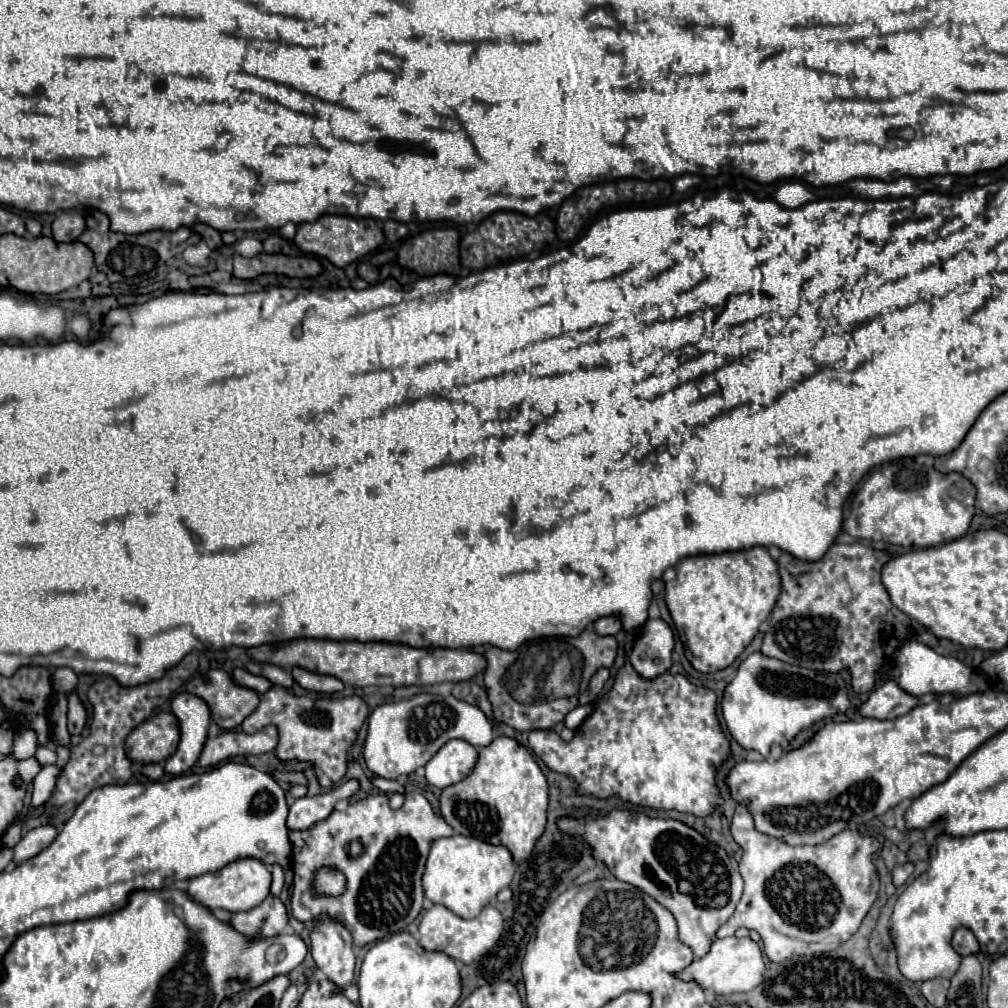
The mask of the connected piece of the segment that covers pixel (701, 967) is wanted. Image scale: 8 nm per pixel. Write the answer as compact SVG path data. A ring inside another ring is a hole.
M721 938L711 944L711 950L703 958L695 958L691 966L685 966L679 970L679 978L685 982L697 982L703 990L713 990L719 996L731 996L735 992L749 992L753 990L759 982L763 982L763 952L761 948L751 942L749 938Z

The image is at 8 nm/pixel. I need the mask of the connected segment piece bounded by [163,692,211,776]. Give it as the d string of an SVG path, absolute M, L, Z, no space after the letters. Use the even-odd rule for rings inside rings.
M189 692L177 694L171 700L171 710L179 720L181 742L177 752L165 760L163 770L169 776L181 776L193 768L201 754L201 748L207 740L211 712L199 696L193 696Z

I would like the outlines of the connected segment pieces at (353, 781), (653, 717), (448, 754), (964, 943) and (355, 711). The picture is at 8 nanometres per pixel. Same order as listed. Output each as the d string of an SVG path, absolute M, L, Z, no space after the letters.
M349 778L347 782L343 782L341 786L333 788L327 794L297 798L289 808L287 828L289 830L307 830L307 828L311 828L315 822L325 820L333 812L335 804L339 800L351 798L357 790L359 790L359 780L357 778Z
M625 662L615 678L613 678L613 686L607 694L603 694L595 704L593 704L593 710L591 714L583 720L583 724L575 730L575 736L573 740L565 742L561 740L558 734L552 730L533 730L529 734L529 748L555 772L559 774L565 774L569 778L573 778L577 782L577 794L587 794L587 796L593 796L593 798L611 798L611 796L619 796L623 802L631 802L633 806L643 806L643 808L653 808L653 810L679 810L679 812L689 812L689 814L695 814L695 816L707 816L717 804L721 804L721 798L717 794L717 788L715 788L715 768L727 758L729 754L729 742L725 738L725 734L721 732L719 728L719 722L717 722L717 714L715 714L715 706L717 706L717 696L713 690L709 688L703 688L703 686L695 686L691 684L685 676L681 674L671 674L671 672L665 672L665 674L659 674L657 678L643 678L635 672L635 668Z
M449 740L427 764L425 778L437 788L463 780L477 762L477 750L465 740Z
M959 928L953 934L953 948L959 956L967 956L967 954L977 954L979 952L979 942L973 936L971 930L967 928Z
M271 686L265 694L261 694L261 702L253 714L249 714L241 728L245 730L261 730L269 724L279 730L279 744L275 754L279 760L301 760L309 762L315 770L317 782L323 788L337 786L341 778L347 774L349 750L357 740L357 732L367 718L367 704L359 696L347 698L309 698L309 696L293 696L283 686Z

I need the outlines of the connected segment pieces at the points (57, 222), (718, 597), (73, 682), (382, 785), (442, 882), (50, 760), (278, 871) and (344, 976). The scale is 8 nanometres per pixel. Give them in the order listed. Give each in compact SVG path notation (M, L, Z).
M61 212L51 224L51 236L55 242L75 242L85 230L85 220L77 212Z
M755 546L739 552L687 556L675 566L675 572L677 576L665 584L665 602L677 632L685 640L685 656L699 672L731 666L751 644L781 594L777 562L765 548Z
M55 668L55 670L51 672L51 682L53 682L53 688L55 688L57 692L67 694L67 692L75 690L75 686L77 686L77 676L75 676L75 672L73 672L71 668Z
M373 778L373 784L381 790L381 792L385 792L385 794L395 794L395 792L399 792L399 794L403 794L405 792L405 786L401 784L401 782L397 782L397 780L387 780L387 778Z
M455 834L433 842L423 872L423 890L431 902L447 906L461 918L475 918L497 896L499 890L509 886L513 874L515 860L505 846Z
M39 746L35 758L39 760L41 766L47 766L47 764L55 764L57 762L57 754L55 754L55 750L51 746Z
M271 866L271 894L279 896L281 890L285 886L285 876L283 876L283 868L281 866Z
M321 916L311 924L311 954L319 970L337 986L345 988L353 982L355 954L349 930L341 922Z

